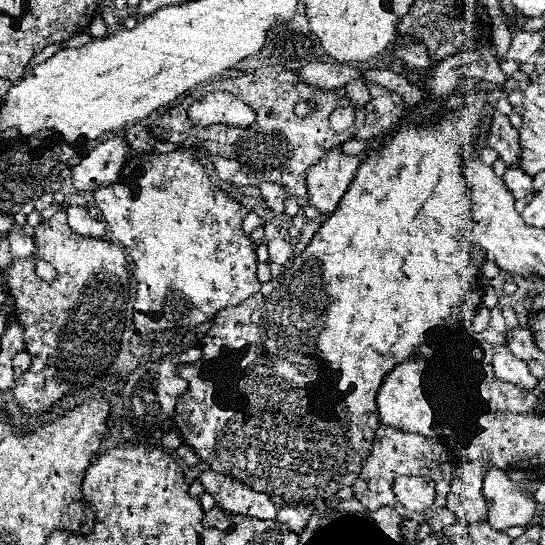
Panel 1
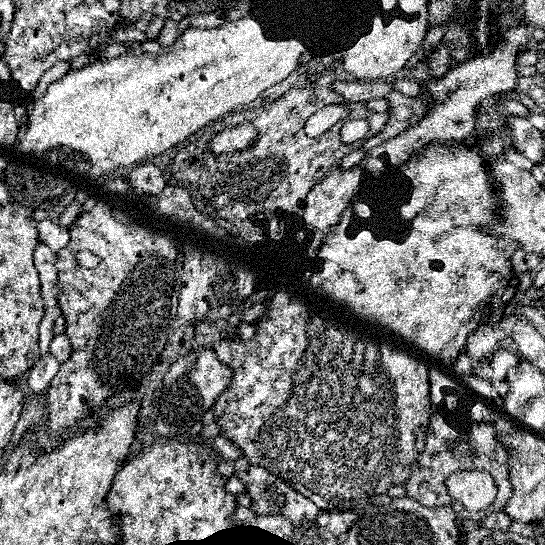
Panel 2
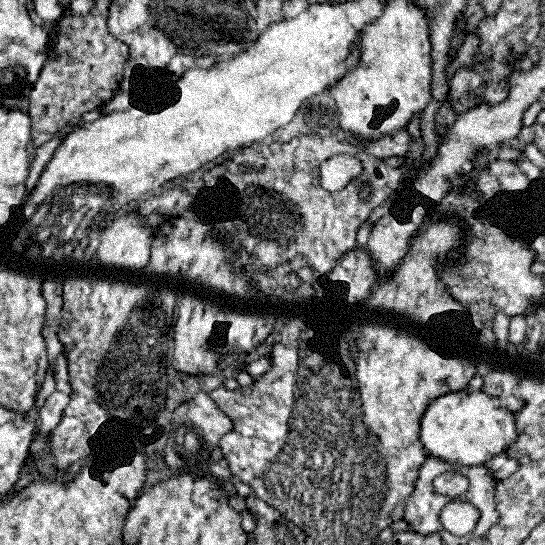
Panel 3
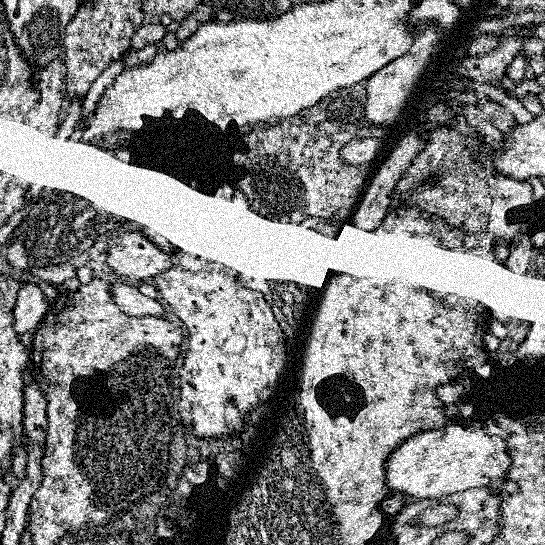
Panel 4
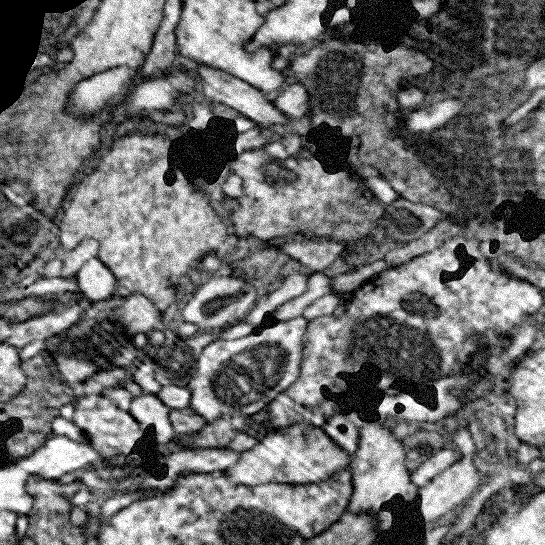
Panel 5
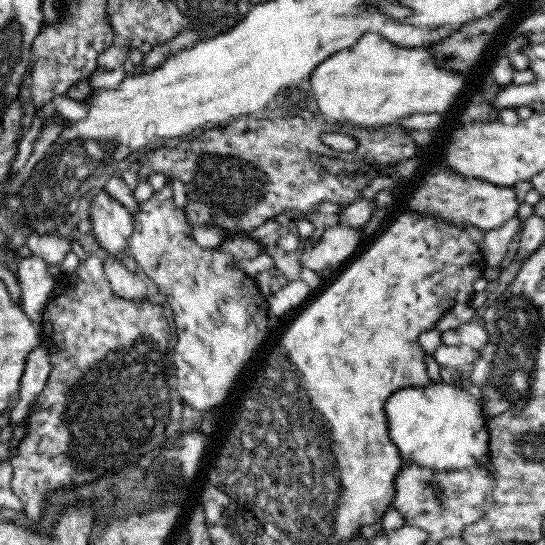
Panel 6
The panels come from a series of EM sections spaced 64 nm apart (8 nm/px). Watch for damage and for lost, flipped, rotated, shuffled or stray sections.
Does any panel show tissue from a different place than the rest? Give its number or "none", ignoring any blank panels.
5

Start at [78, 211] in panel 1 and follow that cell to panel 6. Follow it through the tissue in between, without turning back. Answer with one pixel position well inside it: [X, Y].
[126, 285]

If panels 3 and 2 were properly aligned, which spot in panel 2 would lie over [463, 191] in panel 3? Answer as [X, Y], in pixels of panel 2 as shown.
[466, 137]

